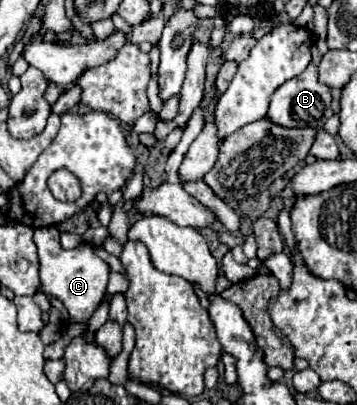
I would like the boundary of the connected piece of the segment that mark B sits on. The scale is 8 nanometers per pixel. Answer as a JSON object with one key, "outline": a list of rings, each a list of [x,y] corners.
{"outline":[[[311,63],[307,67],[307,71],[303,71],[303,75],[297,75],[295,79],[289,79],[287,83],[283,83],[275,95],[271,95],[271,105],[267,111],[267,119],[271,119],[271,123],[281,125],[281,127],[315,127],[321,129],[323,123],[333,115],[331,109],[331,93],[329,87],[319,83],[317,77],[317,63]]]}

